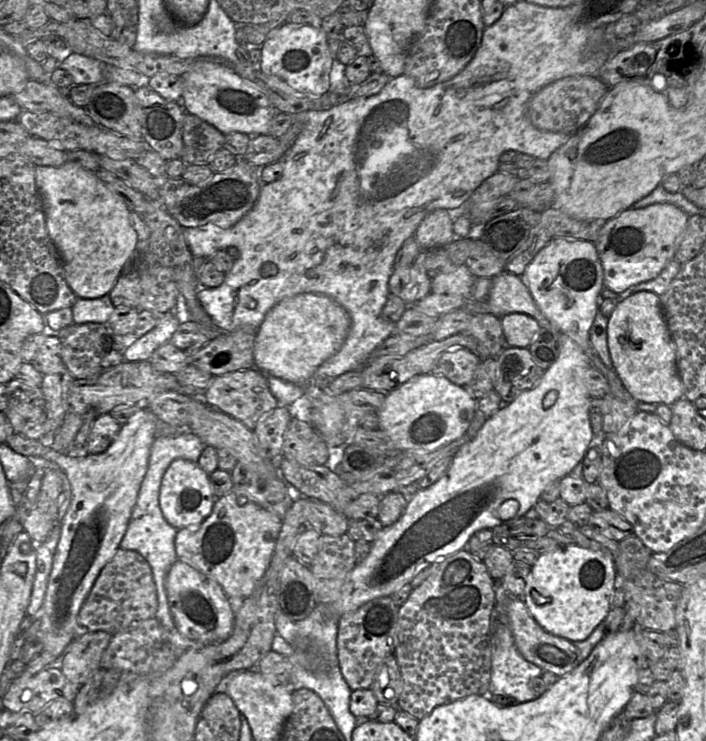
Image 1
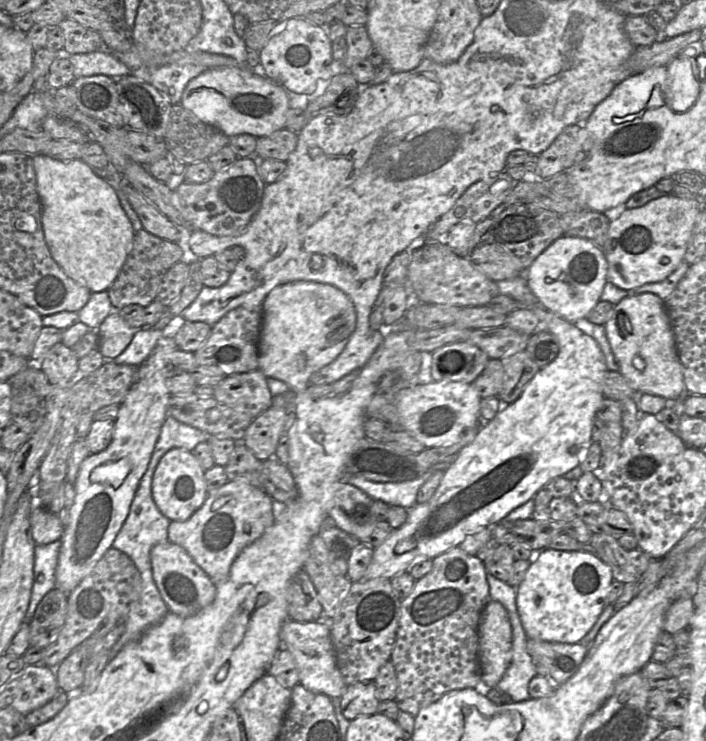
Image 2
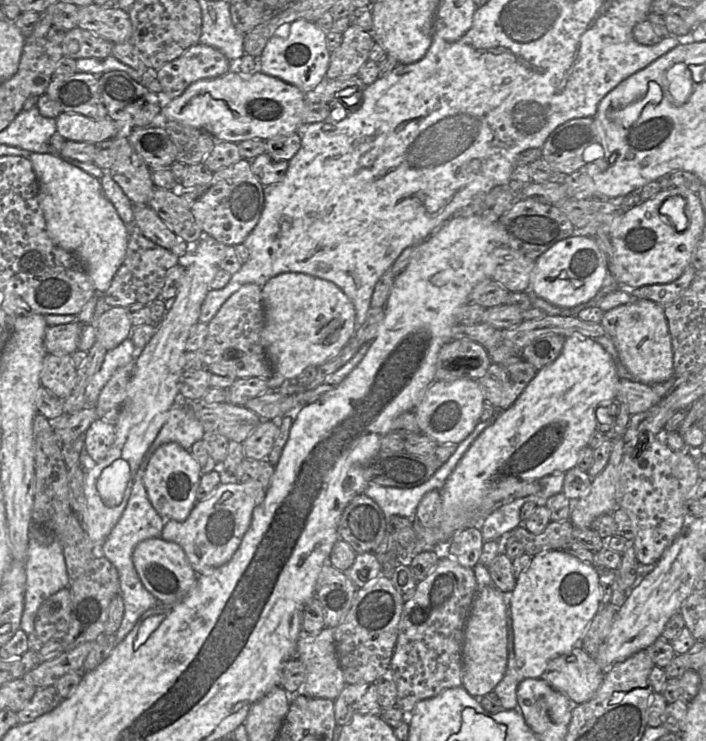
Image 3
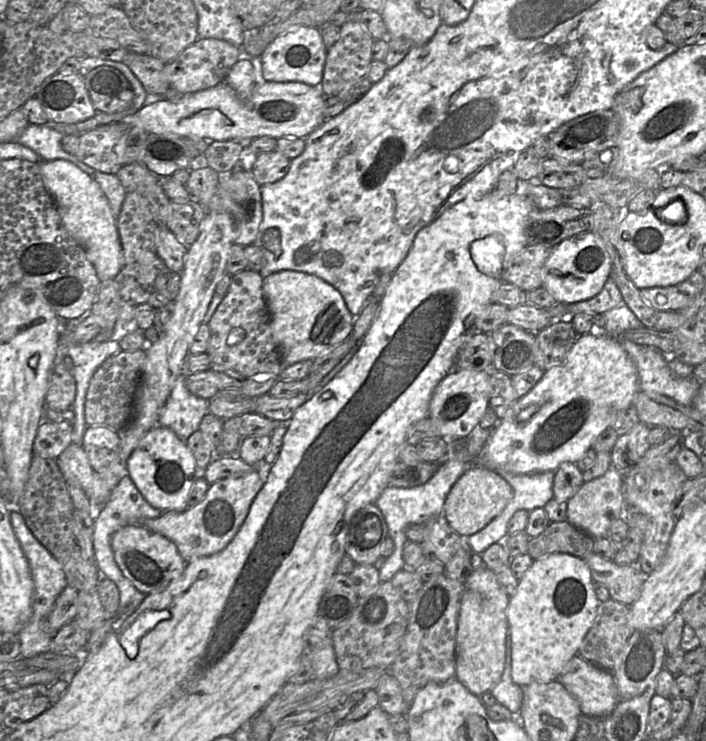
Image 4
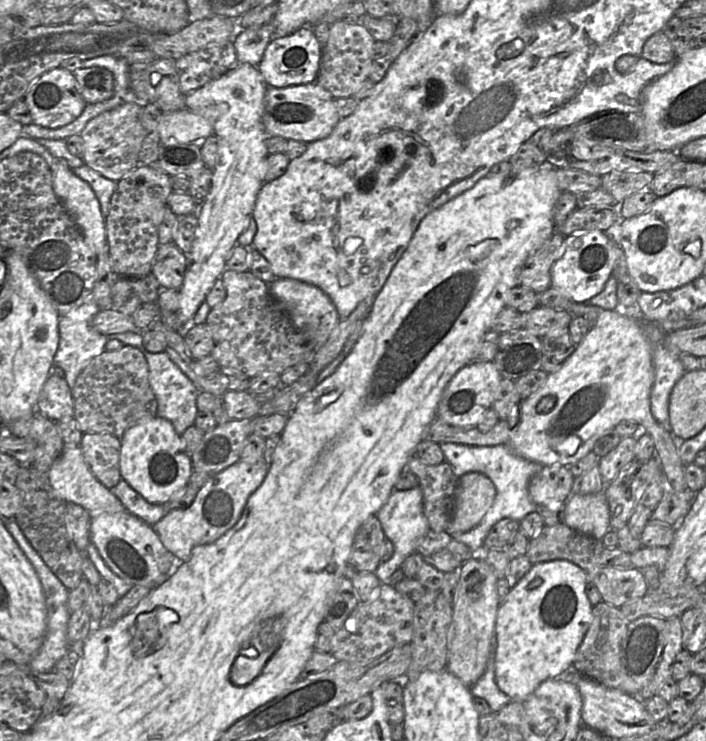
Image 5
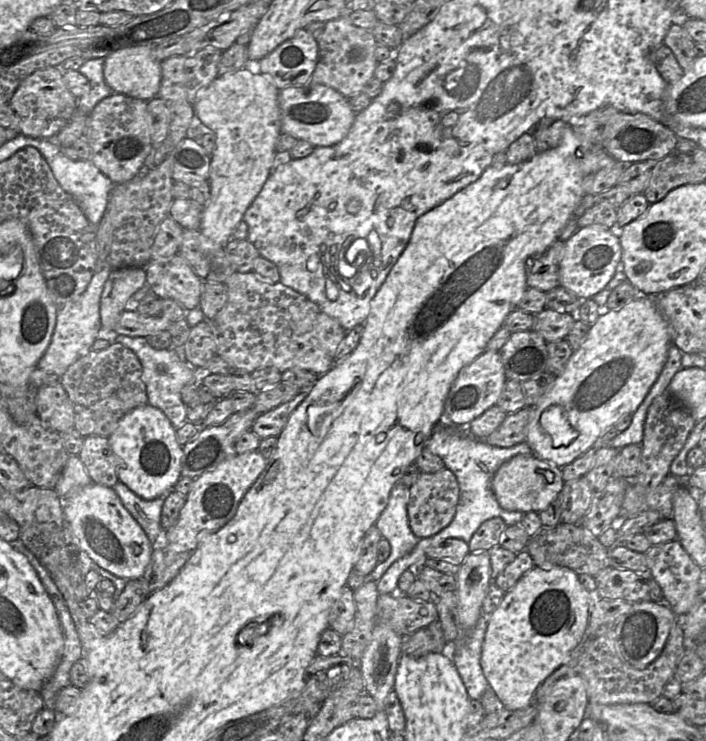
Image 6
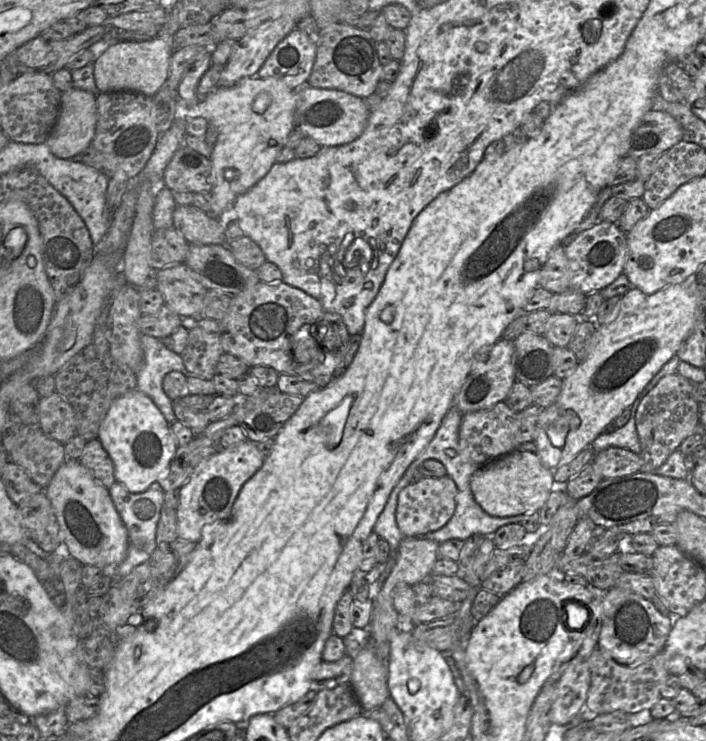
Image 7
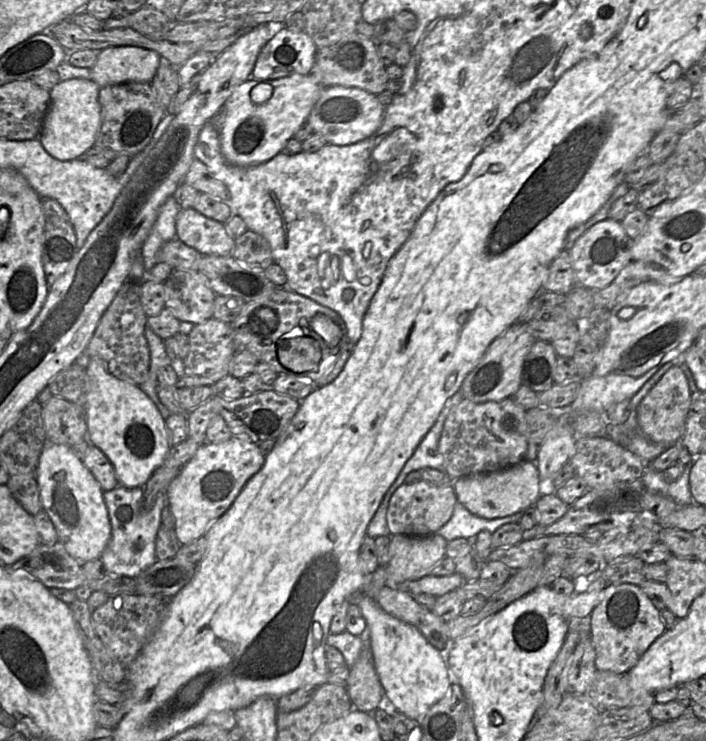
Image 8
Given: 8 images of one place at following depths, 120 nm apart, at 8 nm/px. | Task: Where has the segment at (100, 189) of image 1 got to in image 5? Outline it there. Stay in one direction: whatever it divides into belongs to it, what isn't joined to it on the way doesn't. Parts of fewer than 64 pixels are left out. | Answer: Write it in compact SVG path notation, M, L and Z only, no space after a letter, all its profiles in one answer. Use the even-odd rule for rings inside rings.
M58 159L50 168L54 192L82 231L90 248L97 255L107 252L105 217L91 186L75 175L64 161Z

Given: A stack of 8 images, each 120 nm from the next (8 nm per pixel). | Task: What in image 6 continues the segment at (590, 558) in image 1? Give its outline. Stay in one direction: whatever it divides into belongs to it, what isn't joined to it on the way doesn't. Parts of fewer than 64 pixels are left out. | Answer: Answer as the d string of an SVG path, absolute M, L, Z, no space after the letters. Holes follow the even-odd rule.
M533 567L506 592L499 606L489 615L480 664L490 688L508 711L527 707L542 682L560 667L571 651L584 639L589 621L589 592L579 582L578 574L565 567Z

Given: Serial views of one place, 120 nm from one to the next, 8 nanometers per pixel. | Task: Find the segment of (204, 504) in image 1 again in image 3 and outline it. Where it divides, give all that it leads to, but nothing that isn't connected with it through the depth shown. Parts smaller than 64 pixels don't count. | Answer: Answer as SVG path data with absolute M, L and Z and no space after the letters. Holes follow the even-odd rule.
M175 442L161 445L152 454L143 483L154 509L165 519L184 521L197 503L196 493L202 472L195 457Z

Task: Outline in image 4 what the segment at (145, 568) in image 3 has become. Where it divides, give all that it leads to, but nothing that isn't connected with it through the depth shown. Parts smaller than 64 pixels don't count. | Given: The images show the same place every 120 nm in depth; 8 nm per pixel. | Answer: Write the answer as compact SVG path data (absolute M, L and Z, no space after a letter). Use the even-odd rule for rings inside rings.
M129 525L117 530L112 536L111 546L122 573L144 594L164 590L181 577L187 565L174 542L141 525Z

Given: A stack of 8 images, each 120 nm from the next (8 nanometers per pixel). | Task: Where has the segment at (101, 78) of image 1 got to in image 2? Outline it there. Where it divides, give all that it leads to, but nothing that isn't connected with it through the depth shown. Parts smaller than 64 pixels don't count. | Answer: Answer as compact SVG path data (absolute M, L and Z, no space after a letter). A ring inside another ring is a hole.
M95 51L82 54L71 54L69 57L74 77L105 75L114 80L131 74L131 69L115 58L110 51Z

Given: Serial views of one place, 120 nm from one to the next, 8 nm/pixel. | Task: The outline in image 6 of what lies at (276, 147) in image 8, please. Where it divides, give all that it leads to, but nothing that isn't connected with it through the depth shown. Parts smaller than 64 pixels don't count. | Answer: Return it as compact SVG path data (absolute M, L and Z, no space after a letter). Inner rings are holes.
M249 62L237 71L218 75L207 87L199 90L193 108L200 121L216 134L216 146L210 162L210 198L203 207L200 232L209 240L225 245L247 208L261 191L273 170L276 142L282 132L278 97L280 90L264 74L255 69L257 62Z

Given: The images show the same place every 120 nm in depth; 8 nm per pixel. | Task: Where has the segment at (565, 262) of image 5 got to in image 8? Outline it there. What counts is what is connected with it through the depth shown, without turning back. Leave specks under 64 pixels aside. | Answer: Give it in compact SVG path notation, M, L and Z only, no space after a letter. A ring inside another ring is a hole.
M605 219L594 224L580 236L569 250L576 284L591 290L605 288L618 276L629 261L632 240L621 221Z

